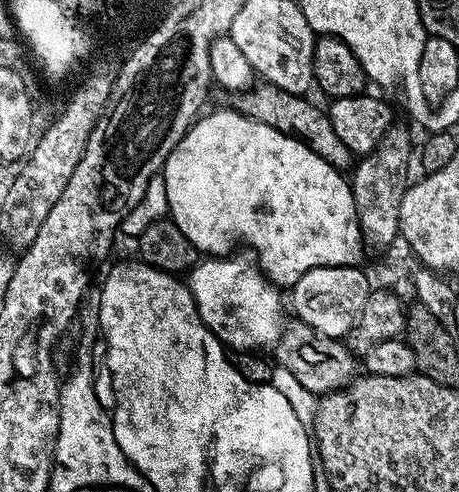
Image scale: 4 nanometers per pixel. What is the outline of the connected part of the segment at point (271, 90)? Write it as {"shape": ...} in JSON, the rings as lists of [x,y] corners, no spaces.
{"shape":[[[256,84],[237,93],[235,98],[235,109],[241,114],[262,124],[270,124],[270,128],[278,128],[278,132],[289,134],[292,138],[306,143],[310,149],[318,152],[318,156],[322,156],[322,160],[326,160],[326,164],[330,164],[336,170],[344,172],[353,165],[354,155],[346,148],[346,144],[342,144],[342,140],[338,140],[327,113],[323,109],[319,110],[314,103],[307,102],[309,100],[307,97],[280,90],[277,86]]]}

